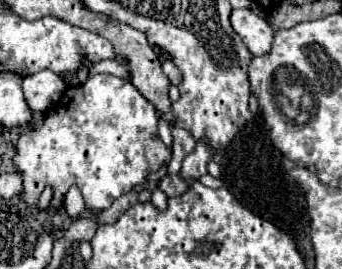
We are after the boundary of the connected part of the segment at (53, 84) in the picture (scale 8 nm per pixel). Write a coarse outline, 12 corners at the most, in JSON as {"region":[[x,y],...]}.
{"region":[[41,70],[23,78],[29,108],[43,114],[61,100],[65,82]]}

